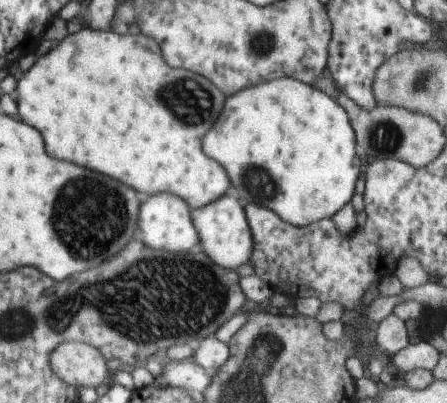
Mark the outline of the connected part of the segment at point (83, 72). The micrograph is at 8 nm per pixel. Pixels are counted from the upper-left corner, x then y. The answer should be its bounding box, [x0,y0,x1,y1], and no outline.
[18,30,230,209]

